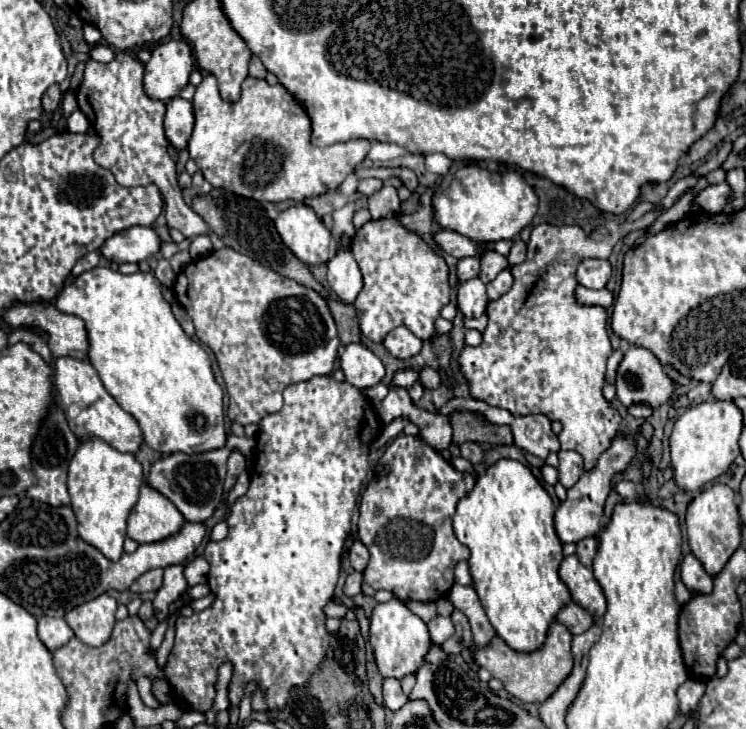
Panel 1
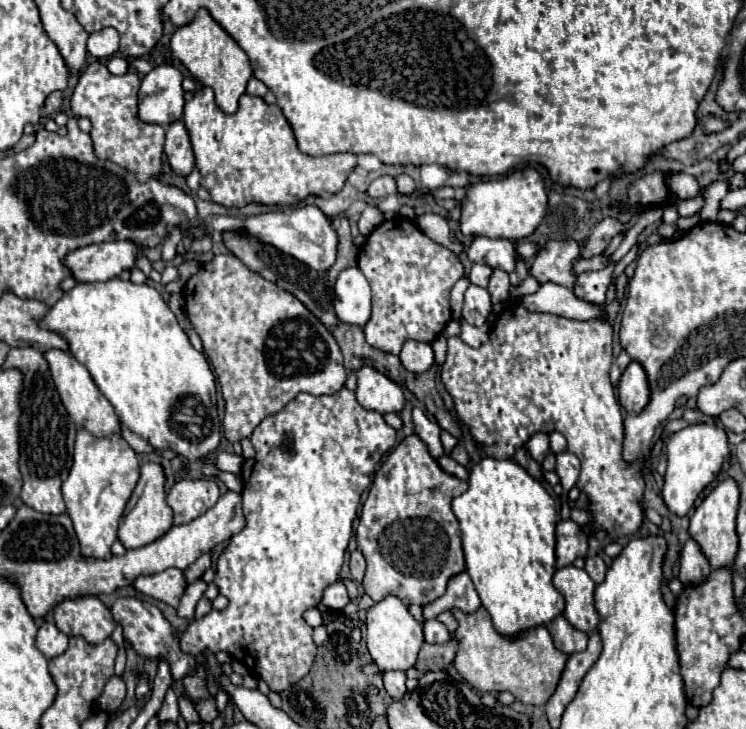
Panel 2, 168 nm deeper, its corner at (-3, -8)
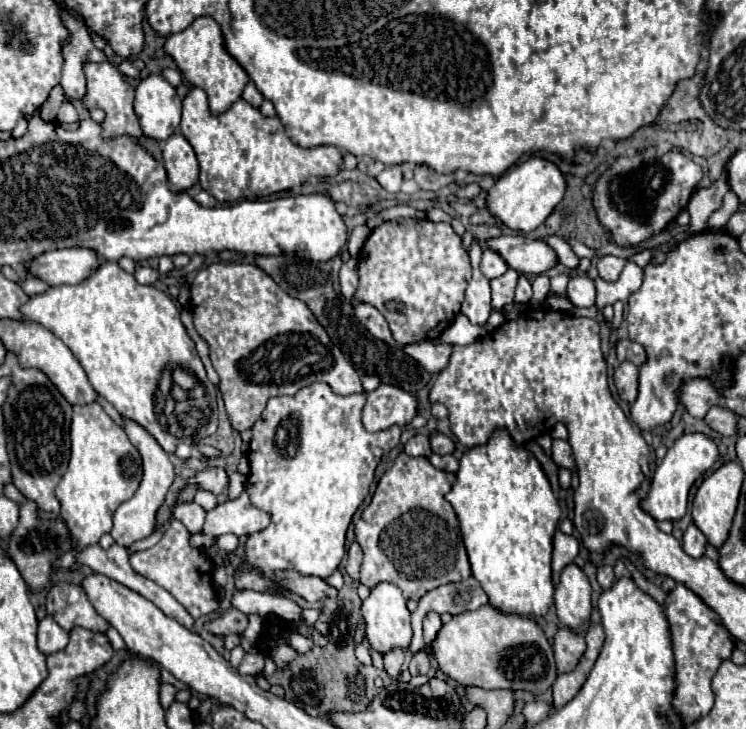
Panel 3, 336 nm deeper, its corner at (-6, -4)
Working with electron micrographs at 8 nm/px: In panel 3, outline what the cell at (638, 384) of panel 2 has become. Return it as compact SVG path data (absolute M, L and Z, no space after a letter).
M622 362L614 370L614 384L618 396L628 404L632 404L638 396L638 366L634 366L632 362Z

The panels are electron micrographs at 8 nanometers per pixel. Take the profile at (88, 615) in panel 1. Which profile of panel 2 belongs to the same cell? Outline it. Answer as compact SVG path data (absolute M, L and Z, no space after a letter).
M95 596L63 600L53 614L59 630L63 630L67 636L79 634L93 646L101 644L115 630L111 608Z

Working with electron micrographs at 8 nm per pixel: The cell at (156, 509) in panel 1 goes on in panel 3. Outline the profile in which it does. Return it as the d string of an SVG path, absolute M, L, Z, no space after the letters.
M124 418L124 432L126 436L130 438L130 442L138 448L142 460L144 460L144 478L140 482L140 488L136 490L136 494L118 506L118 510L114 512L112 520L114 520L114 526L112 526L112 538L118 546L124 546L128 548L130 544L134 544L136 540L142 540L146 536L150 536L154 532L154 520L156 520L156 510L162 506L164 498L166 498L166 492L174 480L174 468L172 468L172 462L168 458L168 454L162 450L162 446L156 442L156 438L146 432L138 422L134 420L126 420Z

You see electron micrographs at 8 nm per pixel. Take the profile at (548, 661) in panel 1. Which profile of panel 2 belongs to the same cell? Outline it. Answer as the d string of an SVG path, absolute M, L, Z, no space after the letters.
M483 606L475 610L475 614L463 614L461 610L451 612L459 620L459 628L455 632L455 636L459 638L455 668L471 686L481 692L507 690L515 696L515 700L531 706L543 706L551 698L569 656L555 648L553 638L545 626L537 626L533 630L527 630L519 638L509 640L495 632L491 616Z

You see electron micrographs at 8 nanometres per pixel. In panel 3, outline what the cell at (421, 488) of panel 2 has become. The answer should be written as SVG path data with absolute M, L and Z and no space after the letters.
M404 452L398 454L392 468L380 478L372 502L362 512L360 520L354 524L356 542L364 550L364 560L360 566L362 584L374 588L378 582L392 582L404 592L404 598L418 602L426 592L442 584L460 582L472 576L458 518L452 506L444 500L444 494L452 488L454 482L456 482L456 474L436 470L428 458L412 458Z

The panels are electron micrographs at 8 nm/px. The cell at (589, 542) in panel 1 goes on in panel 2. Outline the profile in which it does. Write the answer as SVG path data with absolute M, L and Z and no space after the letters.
M591 556L591 558L585 558L585 572L599 584L605 578L607 566L605 566L605 562L603 562L601 556Z

